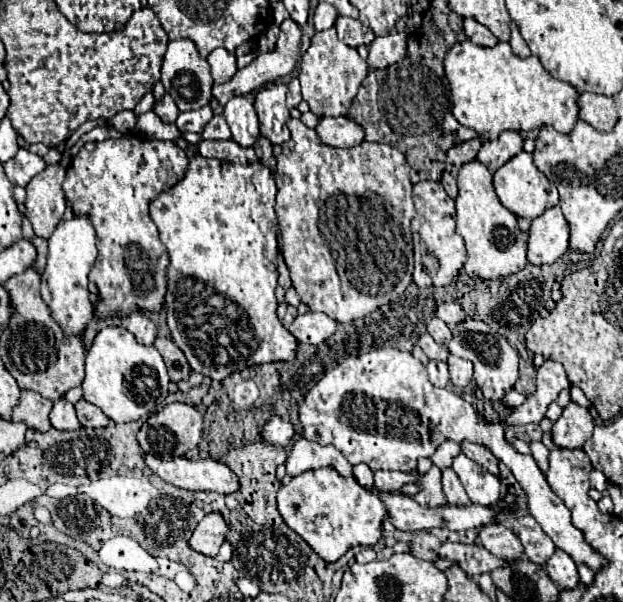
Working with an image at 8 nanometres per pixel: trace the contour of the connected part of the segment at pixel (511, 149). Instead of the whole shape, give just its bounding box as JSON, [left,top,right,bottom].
[478,132,524,172]

